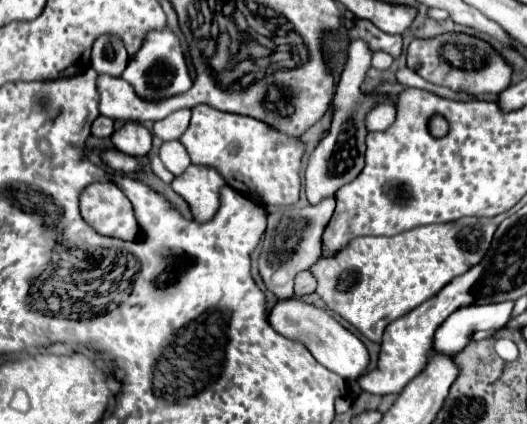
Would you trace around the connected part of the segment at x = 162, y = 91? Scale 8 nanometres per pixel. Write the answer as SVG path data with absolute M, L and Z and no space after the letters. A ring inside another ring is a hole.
M164 28L162 32L150 32L146 36L142 48L130 58L122 78L128 84L132 84L134 92L142 100L148 100L148 102L158 102L158 100L182 94L192 86L188 66L186 66L186 58L182 54L180 40L168 28Z

